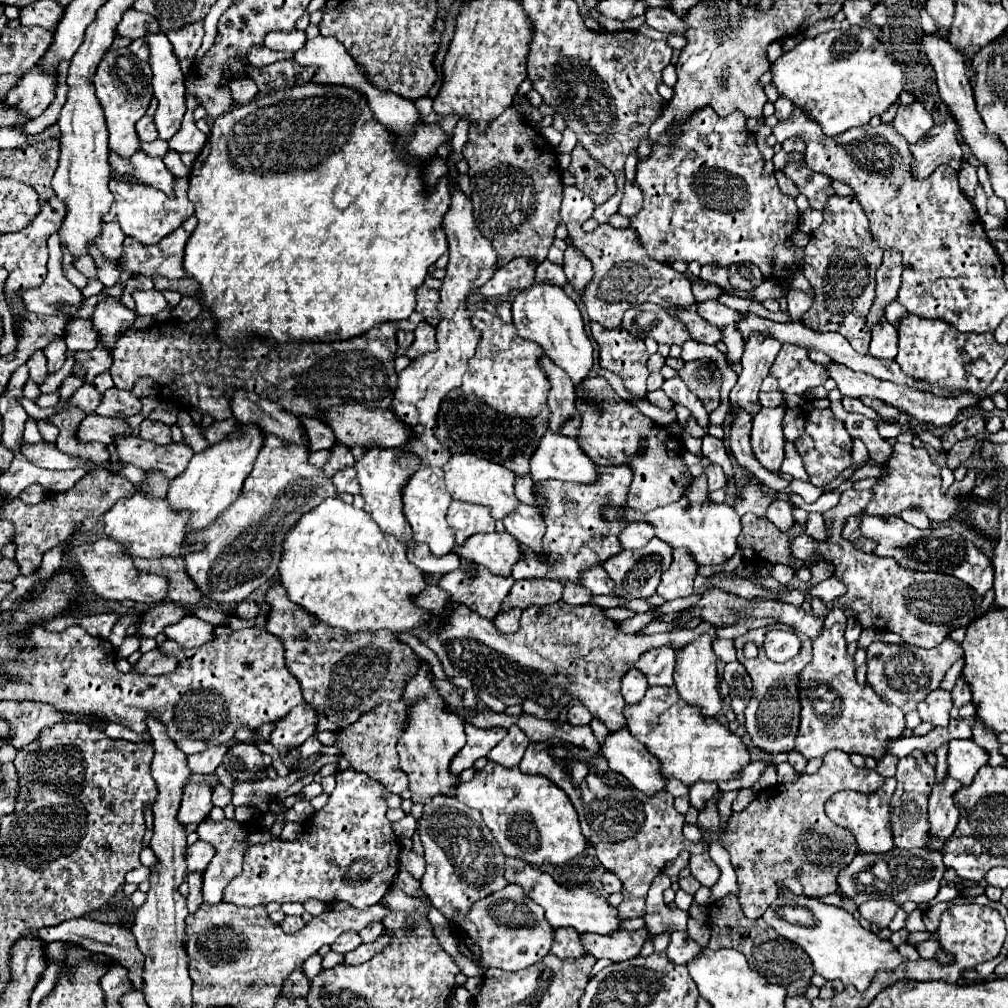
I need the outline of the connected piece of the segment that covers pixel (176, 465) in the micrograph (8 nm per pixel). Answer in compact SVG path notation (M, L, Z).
M135 436L117 438L117 442L113 444L121 462L133 464L143 470L161 470L167 478L181 474L193 456L191 446L187 444L171 442L169 446L157 446L155 442L145 442Z

